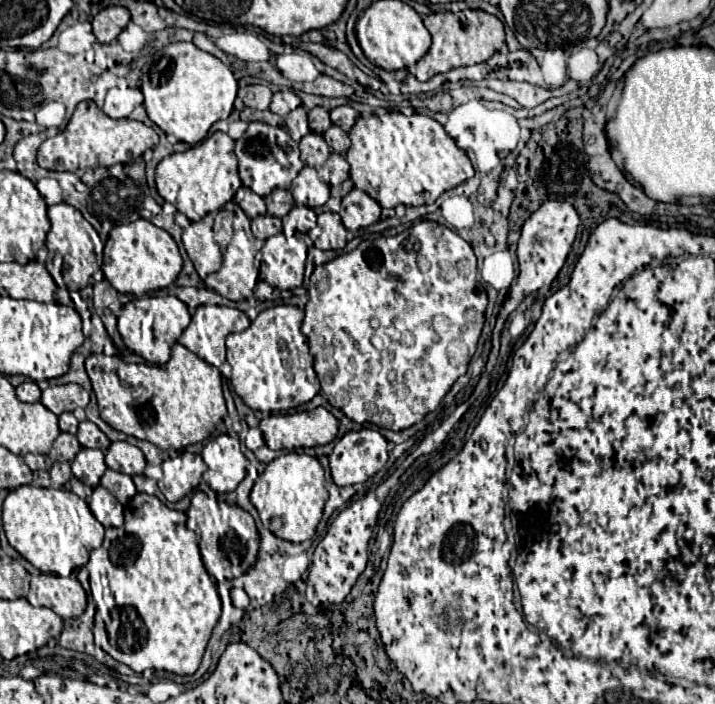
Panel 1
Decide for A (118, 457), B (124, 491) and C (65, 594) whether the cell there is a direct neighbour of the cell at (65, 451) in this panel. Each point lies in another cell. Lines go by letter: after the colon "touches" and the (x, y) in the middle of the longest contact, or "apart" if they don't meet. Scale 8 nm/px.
A: apart
B: apart
C: apart

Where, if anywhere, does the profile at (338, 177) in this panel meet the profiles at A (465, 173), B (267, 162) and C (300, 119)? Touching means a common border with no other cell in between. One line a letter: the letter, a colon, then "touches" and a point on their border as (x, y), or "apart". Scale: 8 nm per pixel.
A: touches (348, 164)
B: apart
C: apart

